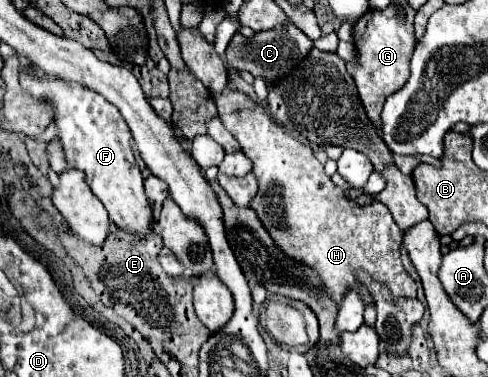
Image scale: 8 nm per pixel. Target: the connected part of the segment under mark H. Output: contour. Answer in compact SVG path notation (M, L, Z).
M226 87L214 101L222 123L226 123L254 165L252 173L258 181L258 193L250 201L250 207L286 257L314 269L326 293L336 303L354 289L360 293L364 305L374 305L372 293L356 277L358 271L366 271L374 281L386 285L394 299L416 297L416 283L404 271L398 253L402 247L402 229L394 223L386 205L372 203L370 207L358 207L354 201L348 201L344 189L336 187L324 173L324 165L316 159L314 151L284 133L284 129L242 91Z

